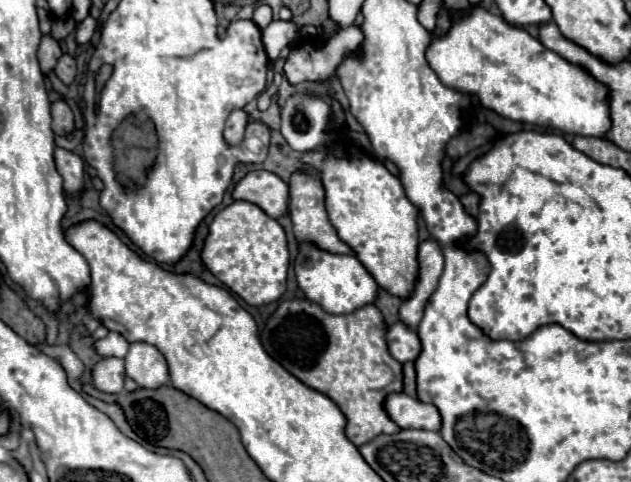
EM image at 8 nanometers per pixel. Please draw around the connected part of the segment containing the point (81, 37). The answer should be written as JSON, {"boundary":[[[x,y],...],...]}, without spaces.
{"boundary":[[[87,17],[87,19],[77,27],[77,31],[75,31],[75,41],[77,41],[79,45],[87,43],[87,41],[93,37],[93,33],[95,33],[95,25],[97,25],[97,21],[95,21],[93,17]]]}

